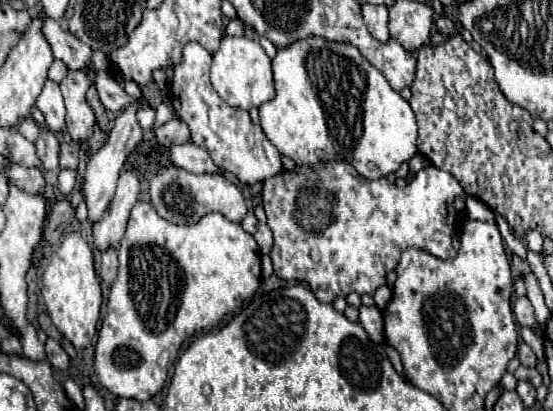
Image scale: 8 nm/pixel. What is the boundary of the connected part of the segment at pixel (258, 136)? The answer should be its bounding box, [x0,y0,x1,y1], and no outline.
[170,41,284,185]

